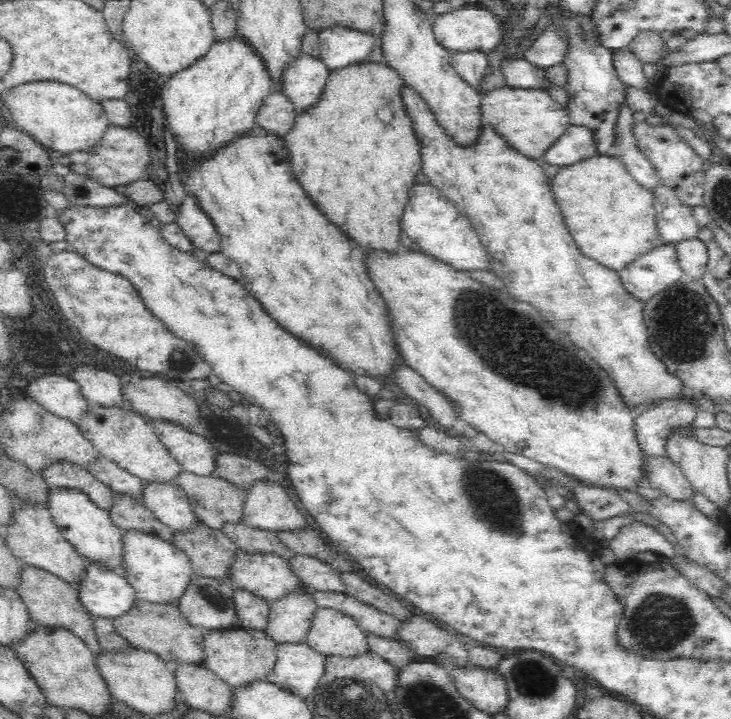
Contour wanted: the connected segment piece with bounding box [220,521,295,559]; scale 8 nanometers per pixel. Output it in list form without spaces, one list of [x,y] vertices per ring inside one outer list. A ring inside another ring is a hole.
[[[224,521],[220,529],[230,537],[231,541],[234,541],[238,549],[244,549],[245,552],[276,554],[285,559],[295,555],[278,538],[277,531],[254,528],[242,522],[230,521]]]

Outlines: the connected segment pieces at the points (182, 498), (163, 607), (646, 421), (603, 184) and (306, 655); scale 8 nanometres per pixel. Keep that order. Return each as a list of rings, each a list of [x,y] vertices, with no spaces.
[[[143,481],[140,499],[160,522],[173,531],[187,529],[196,520],[186,493],[173,481]]]
[[[136,599],[125,613],[111,619],[111,623],[114,630],[127,640],[127,644],[152,651],[166,663],[172,660],[196,664],[203,662],[203,652],[199,644],[204,630],[190,624],[180,612],[178,604]]]
[[[665,401],[634,416],[633,427],[643,457],[669,458],[666,440],[676,428],[687,428],[697,416],[696,402]]]
[[[596,154],[560,167],[551,178],[551,191],[582,254],[588,254],[588,258],[617,273],[651,248],[664,243],[655,221],[653,192],[638,184],[615,156]]]
[[[278,641],[269,679],[298,696],[310,696],[323,673],[325,656],[298,641]]]

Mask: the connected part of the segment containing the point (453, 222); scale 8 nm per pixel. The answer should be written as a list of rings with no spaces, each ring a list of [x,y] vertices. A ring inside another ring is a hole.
[[[430,183],[417,184],[410,188],[408,204],[402,216],[402,232],[410,237],[412,247],[424,251],[426,254],[450,264],[461,271],[489,270],[489,260],[486,249],[479,241],[478,233],[471,222],[463,217],[464,222],[458,222],[461,212],[435,186]]]

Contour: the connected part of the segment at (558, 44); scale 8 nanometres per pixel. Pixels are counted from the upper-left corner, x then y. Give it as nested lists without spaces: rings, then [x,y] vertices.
[[[547,26],[528,50],[523,51],[526,62],[532,67],[546,70],[563,62],[565,34],[555,26]]]

